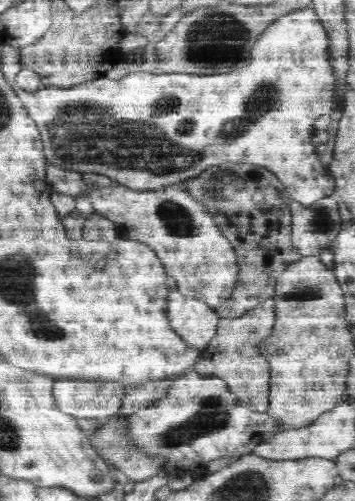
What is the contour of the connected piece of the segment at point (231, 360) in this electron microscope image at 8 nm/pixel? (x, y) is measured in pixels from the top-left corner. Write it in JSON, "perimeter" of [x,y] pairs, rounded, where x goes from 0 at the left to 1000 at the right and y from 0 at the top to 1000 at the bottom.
{"perimeter":[[[758,599],[758,603],[730,603],[713,613],[713,619],[693,621],[685,631],[617,637],[611,663],[572,695],[566,719],[546,737],[577,750],[625,754],[685,808],[701,810],[701,818],[724,818],[724,826],[746,826],[758,810],[761,739],[746,719],[735,723],[735,715],[724,715],[713,691],[735,675],[758,671],[758,659],[769,655],[769,635],[775,635],[775,623],[769,623],[775,607],[769,599]]]}

